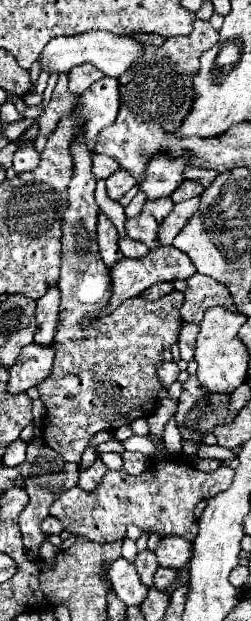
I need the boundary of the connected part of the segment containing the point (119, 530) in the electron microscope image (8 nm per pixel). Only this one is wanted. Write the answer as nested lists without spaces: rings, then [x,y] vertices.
[[[178,458],[156,460],[140,476],[128,476],[124,470],[108,470],[92,492],[84,492],[78,486],[62,492],[50,506],[50,516],[58,518],[68,532],[100,544],[122,540],[130,524],[160,538],[180,536],[194,542],[198,536],[198,522],[194,516],[196,504],[202,498],[212,498],[218,492],[224,492],[232,484],[232,478],[234,470],[228,466],[220,466],[214,472],[200,472]]]

